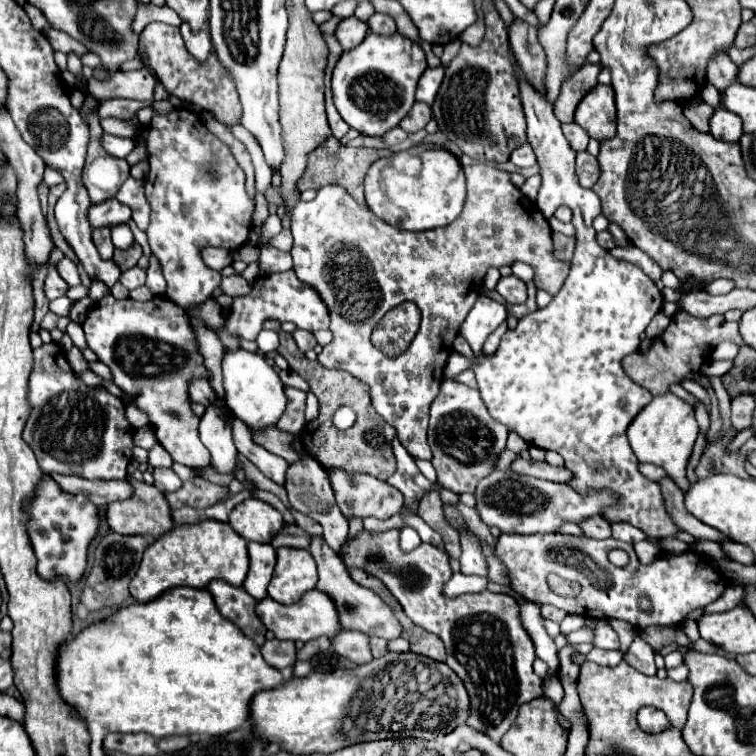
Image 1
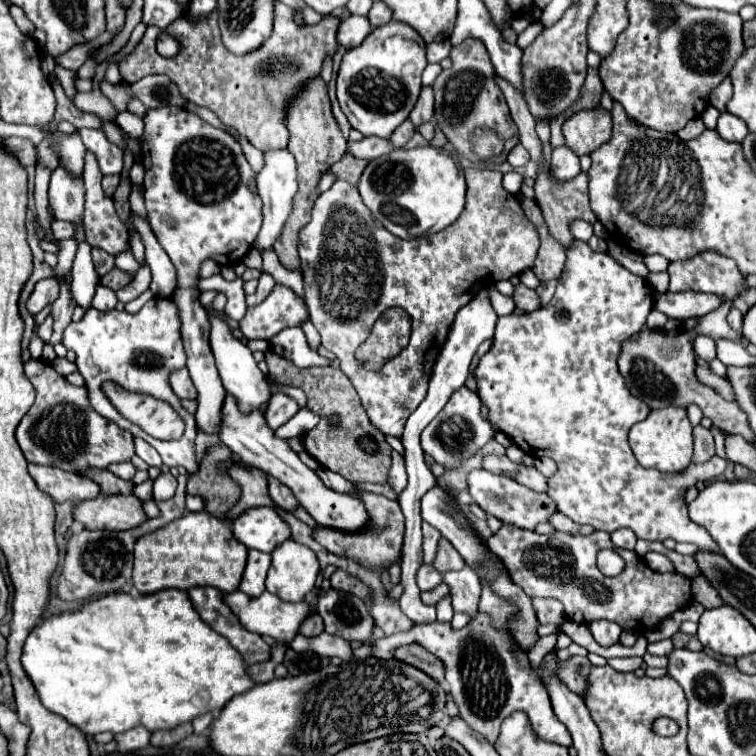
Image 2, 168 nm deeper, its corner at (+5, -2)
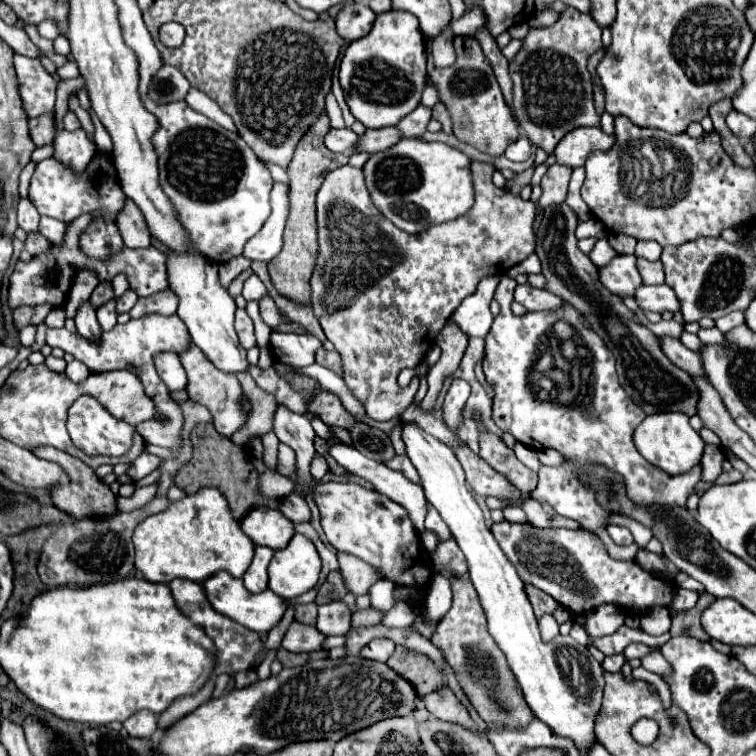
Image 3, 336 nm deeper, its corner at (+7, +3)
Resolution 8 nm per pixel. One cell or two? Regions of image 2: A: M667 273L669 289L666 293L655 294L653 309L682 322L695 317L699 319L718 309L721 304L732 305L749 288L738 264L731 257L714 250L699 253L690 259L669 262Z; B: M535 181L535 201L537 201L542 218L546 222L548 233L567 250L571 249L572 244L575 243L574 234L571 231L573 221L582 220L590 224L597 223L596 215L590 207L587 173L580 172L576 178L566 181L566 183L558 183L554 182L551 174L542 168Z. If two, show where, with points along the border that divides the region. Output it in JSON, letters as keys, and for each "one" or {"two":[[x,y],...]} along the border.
{"A":{"two":[[668,291],[695,290],[710,292],[716,295],[722,303]]},"B":"one"}

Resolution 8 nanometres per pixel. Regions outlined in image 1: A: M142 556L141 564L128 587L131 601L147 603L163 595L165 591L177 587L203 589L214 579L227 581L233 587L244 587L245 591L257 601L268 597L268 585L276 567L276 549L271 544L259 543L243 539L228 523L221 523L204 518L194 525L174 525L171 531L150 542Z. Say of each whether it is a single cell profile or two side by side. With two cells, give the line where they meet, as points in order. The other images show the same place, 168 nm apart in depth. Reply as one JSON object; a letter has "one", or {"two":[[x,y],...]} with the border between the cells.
{"A":{"two":[[248,542],[246,548],[249,565],[242,585]]}}

